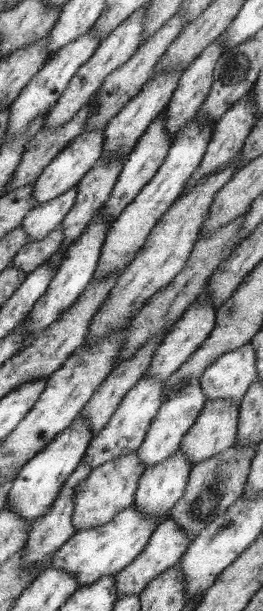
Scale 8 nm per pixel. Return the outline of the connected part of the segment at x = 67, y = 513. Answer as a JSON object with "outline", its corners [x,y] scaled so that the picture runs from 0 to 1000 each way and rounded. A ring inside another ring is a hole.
{"outline":[[[319,751],[312,756],[285,766],[285,771],[255,782],[247,794],[232,799],[228,809],[217,812],[217,817],[202,822],[194,833],[144,846],[129,856],[110,863],[110,881],[103,881],[99,894],[91,895],[91,910],[87,920],[95,923],[141,923],[148,933],[171,933],[179,920],[186,920],[186,910],[217,902],[278,874],[285,863],[274,858],[274,840],[278,840],[278,802],[285,795],[312,789],[354,764],[342,764]]]}

